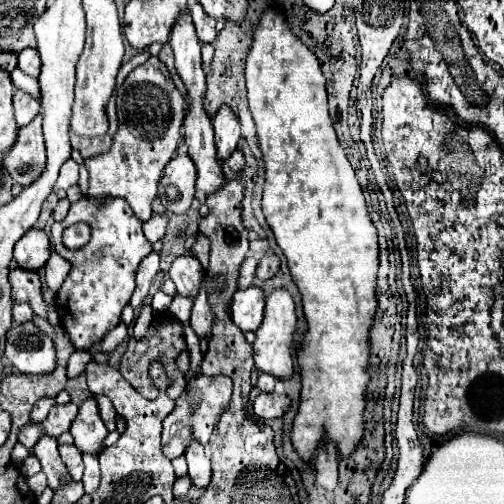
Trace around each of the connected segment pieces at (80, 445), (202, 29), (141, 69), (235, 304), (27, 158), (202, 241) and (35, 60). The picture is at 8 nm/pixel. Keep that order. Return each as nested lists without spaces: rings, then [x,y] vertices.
[[[88,397],[72,423],[72,437],[76,449],[82,453],[100,453],[104,447],[104,439],[108,437],[108,429],[98,413],[96,397]]]
[[[194,3],[190,7],[190,15],[194,19],[194,27],[196,27],[198,39],[202,43],[212,43],[216,39],[216,19],[212,19],[210,15],[206,15],[200,3]]]
[[[150,57],[126,77],[116,97],[116,111],[120,127],[112,139],[112,147],[106,153],[84,161],[90,173],[88,197],[98,199],[100,203],[108,197],[122,197],[130,203],[134,215],[146,223],[154,213],[152,201],[156,199],[156,185],[162,169],[172,159],[182,137],[180,127],[186,113],[186,101],[172,83],[166,65],[158,57]]]
[[[260,287],[238,289],[232,297],[230,315],[242,331],[256,331],[264,319],[264,291]]]
[[[36,115],[26,127],[18,129],[16,143],[4,155],[4,167],[22,187],[28,187],[28,183],[34,183],[44,173],[46,149],[40,115]]]
[[[198,235],[198,239],[191,247],[191,254],[204,265],[204,269],[208,269],[208,253],[210,253],[208,239],[204,235]]]
[[[24,49],[18,53],[18,67],[30,75],[30,77],[38,77],[40,75],[40,55],[36,49]]]

